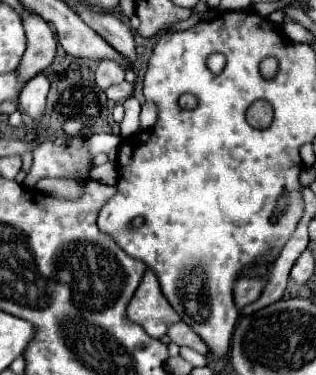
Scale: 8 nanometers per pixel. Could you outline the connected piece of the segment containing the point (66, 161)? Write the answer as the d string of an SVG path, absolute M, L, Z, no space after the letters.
M73 136L63 144L43 142L33 152L33 168L23 186L33 188L41 178L79 178L87 180L93 168L93 158L87 152L87 138Z

